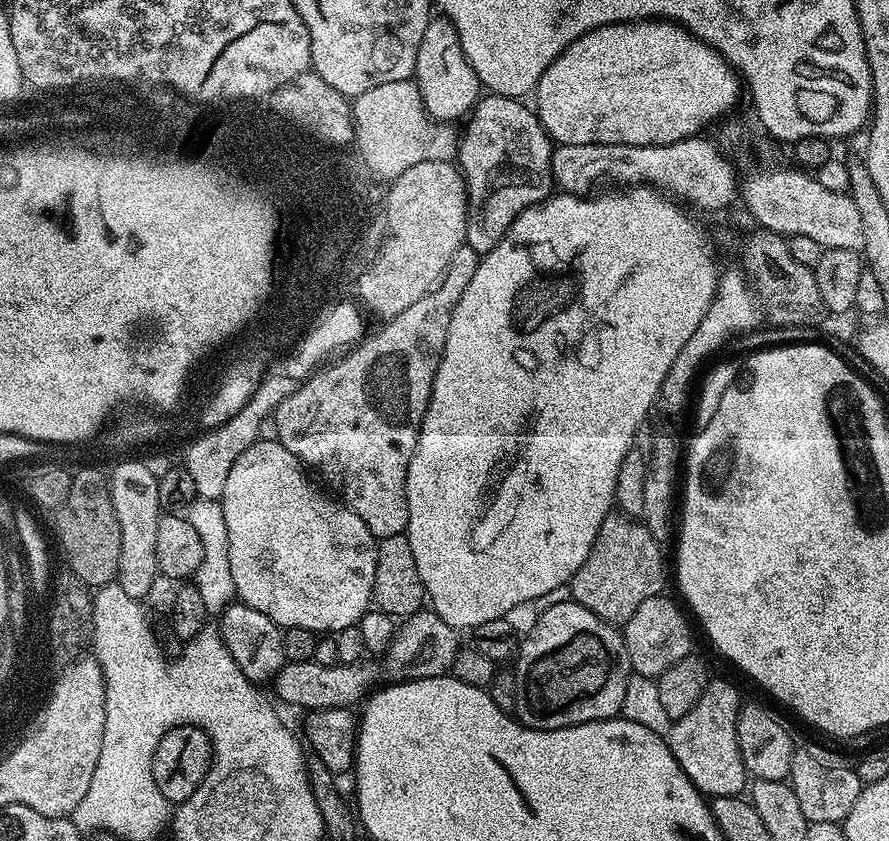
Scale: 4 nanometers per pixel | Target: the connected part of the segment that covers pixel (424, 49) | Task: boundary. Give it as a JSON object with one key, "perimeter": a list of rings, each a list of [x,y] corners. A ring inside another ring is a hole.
{"perimeter":[[[434,18],[426,26],[426,34],[422,34],[422,42],[418,46],[414,83],[422,94],[425,112],[437,122],[457,122],[456,120],[460,119],[460,121],[463,121],[475,108],[477,100],[482,95],[482,85],[478,74],[474,74],[474,70],[462,50],[458,34],[454,30],[454,26],[446,18]]]}

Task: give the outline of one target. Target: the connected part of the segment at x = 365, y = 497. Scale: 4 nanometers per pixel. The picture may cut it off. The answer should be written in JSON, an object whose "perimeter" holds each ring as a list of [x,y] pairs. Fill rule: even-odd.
{"perimeter":[[[464,243],[454,250],[450,266],[442,278],[442,286],[434,294],[414,302],[414,306],[402,310],[402,314],[391,317],[385,328],[360,340],[340,361],[329,363],[313,372],[288,397],[276,407],[275,439],[280,441],[290,454],[300,459],[313,473],[317,472],[343,503],[347,504],[377,538],[398,536],[408,526],[408,499],[406,498],[406,474],[410,458],[416,449],[420,423],[432,400],[432,383],[446,346],[446,330],[450,326],[450,314],[462,298],[462,290],[470,286],[474,270],[480,264],[481,253]]]}

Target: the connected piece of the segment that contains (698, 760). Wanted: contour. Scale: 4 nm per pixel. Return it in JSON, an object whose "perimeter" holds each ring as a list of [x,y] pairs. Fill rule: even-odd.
{"perimeter":[[[713,679],[706,686],[702,698],[694,702],[682,719],[673,723],[666,735],[668,749],[674,754],[678,766],[682,766],[686,778],[694,782],[705,798],[739,796],[745,791],[746,773],[738,750],[736,729],[741,707],[739,690],[728,680]]]}

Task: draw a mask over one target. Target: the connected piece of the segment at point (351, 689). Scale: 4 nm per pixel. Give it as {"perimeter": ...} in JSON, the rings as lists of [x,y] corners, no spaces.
{"perimeter":[[[315,659],[306,662],[288,662],[275,676],[274,685],[276,685],[277,696],[275,699],[285,700],[286,703],[293,704],[296,708],[304,708],[303,710],[352,708],[359,705],[369,695],[373,687],[372,679],[375,676],[376,672],[368,665],[368,662],[317,664]]]}

